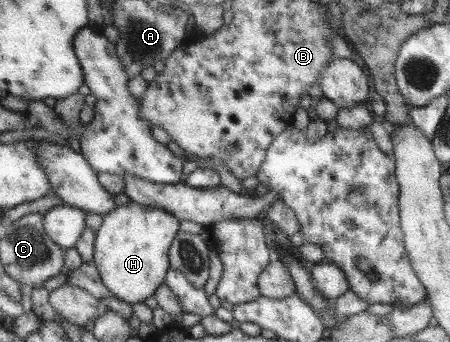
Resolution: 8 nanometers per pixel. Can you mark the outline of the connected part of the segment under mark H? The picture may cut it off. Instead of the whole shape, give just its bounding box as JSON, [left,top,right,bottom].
[94,202,179,305]

